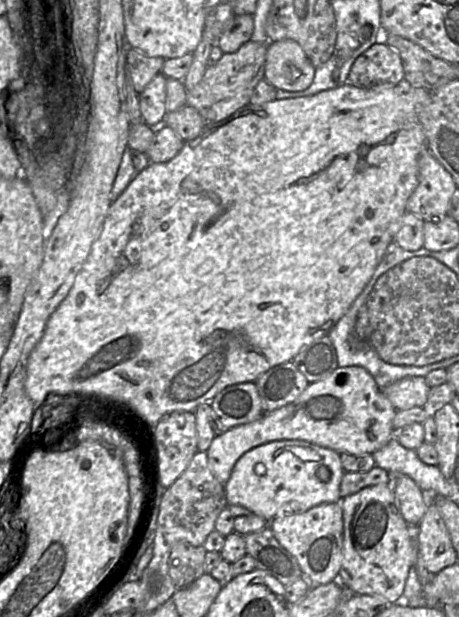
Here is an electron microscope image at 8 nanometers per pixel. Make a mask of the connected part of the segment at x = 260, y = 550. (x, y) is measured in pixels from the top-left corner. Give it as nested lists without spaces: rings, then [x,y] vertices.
[[[269,525],[244,537],[246,554],[255,560],[255,568],[276,578],[283,586],[303,576],[295,557],[275,538]]]

